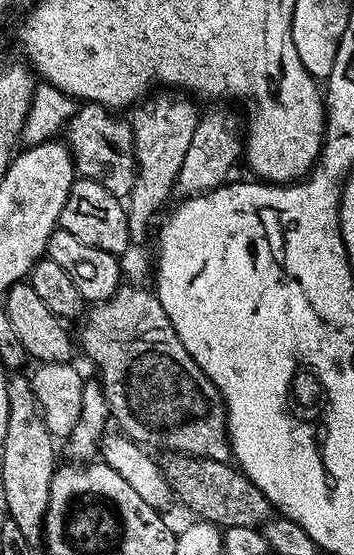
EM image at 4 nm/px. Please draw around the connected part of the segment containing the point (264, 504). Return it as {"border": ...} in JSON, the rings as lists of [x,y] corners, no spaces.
{"border":[[[172,454],[163,459],[163,472],[170,484],[171,493],[194,514],[197,519],[219,528],[234,526],[259,527],[273,515],[274,508],[267,496],[245,475],[241,469],[227,461],[199,460],[181,454]]]}

